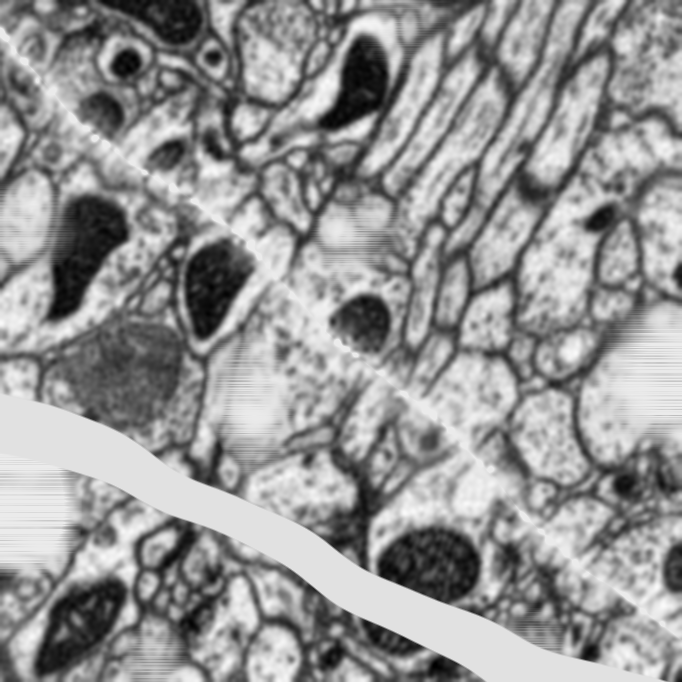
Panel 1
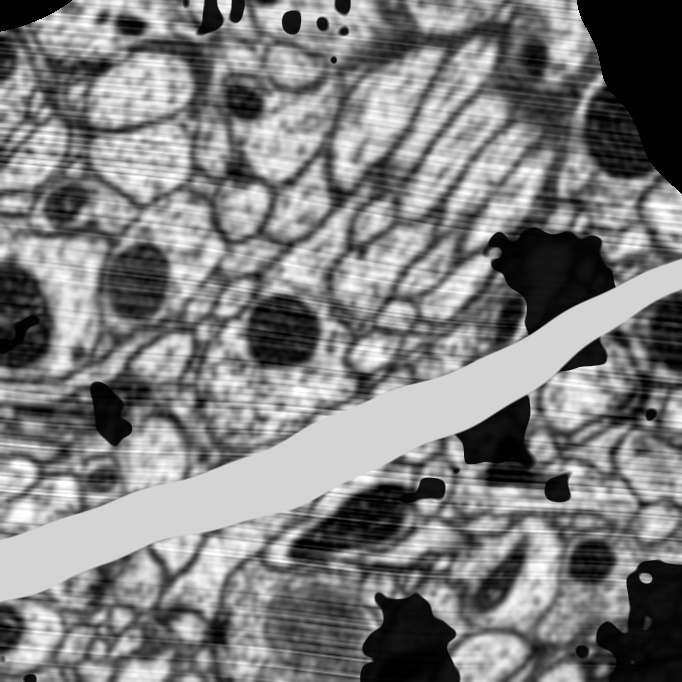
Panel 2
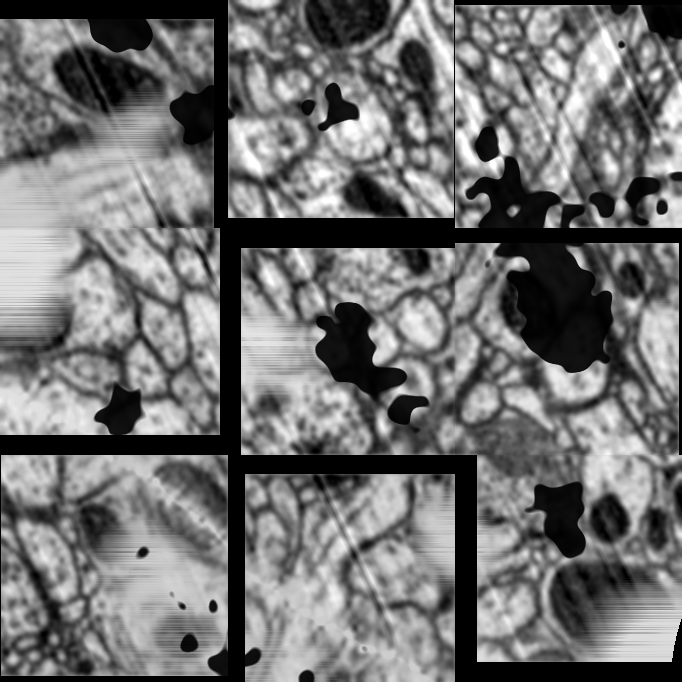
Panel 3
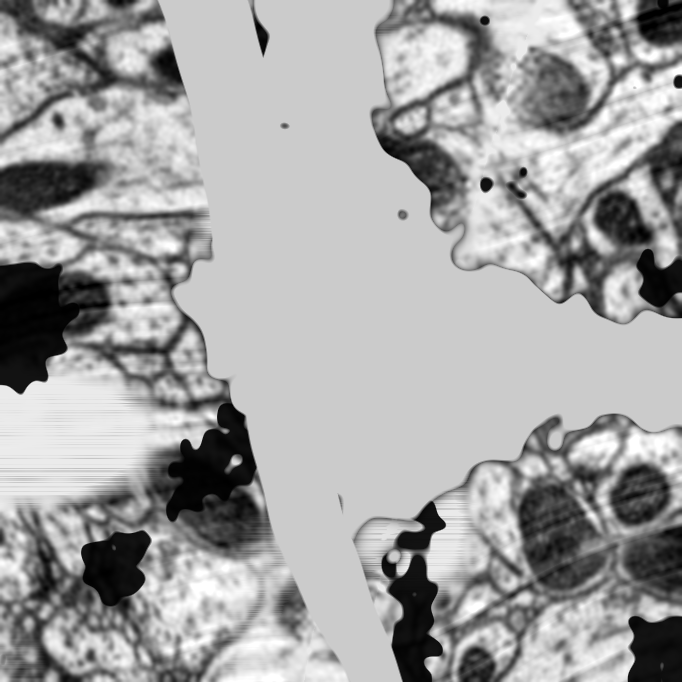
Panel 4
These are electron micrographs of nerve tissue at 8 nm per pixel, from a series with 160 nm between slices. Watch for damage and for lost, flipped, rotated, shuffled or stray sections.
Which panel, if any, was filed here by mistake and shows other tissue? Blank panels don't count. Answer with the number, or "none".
none

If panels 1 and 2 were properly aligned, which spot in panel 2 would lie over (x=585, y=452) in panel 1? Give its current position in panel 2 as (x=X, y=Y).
(x=119, y=125)

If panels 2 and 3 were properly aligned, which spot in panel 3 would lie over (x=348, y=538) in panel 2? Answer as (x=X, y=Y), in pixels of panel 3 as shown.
(x=435, y=409)

